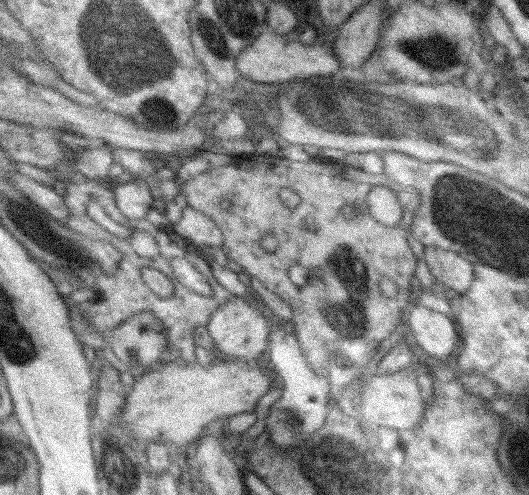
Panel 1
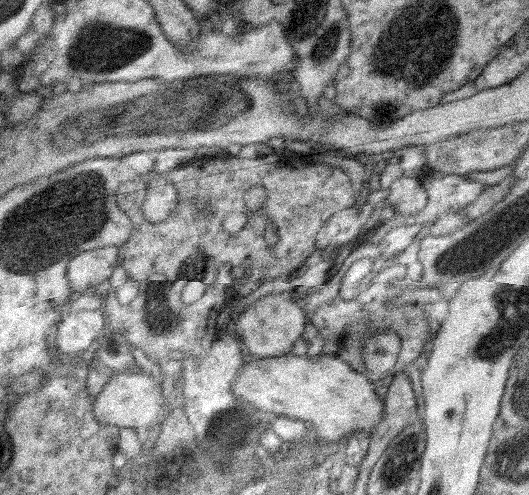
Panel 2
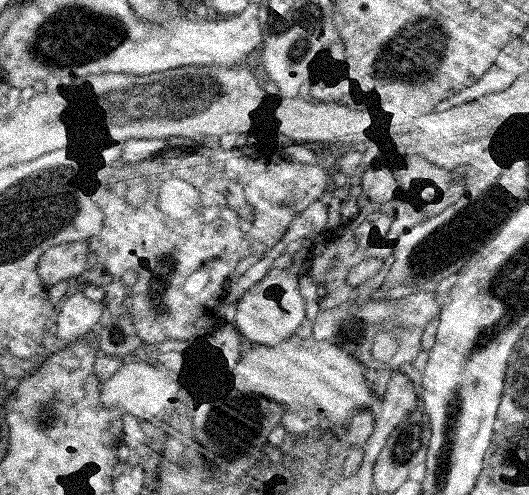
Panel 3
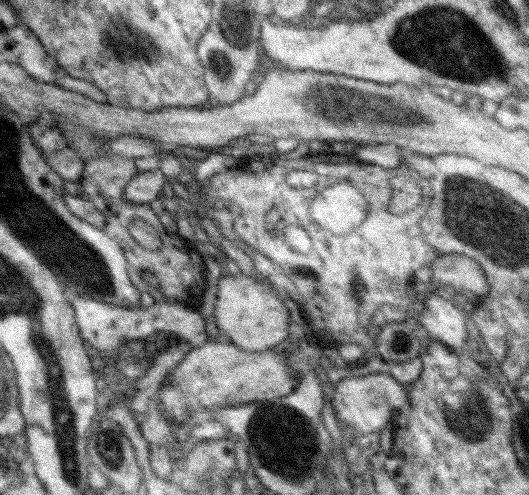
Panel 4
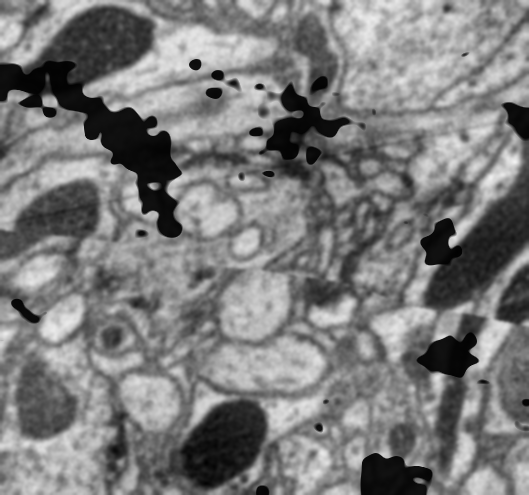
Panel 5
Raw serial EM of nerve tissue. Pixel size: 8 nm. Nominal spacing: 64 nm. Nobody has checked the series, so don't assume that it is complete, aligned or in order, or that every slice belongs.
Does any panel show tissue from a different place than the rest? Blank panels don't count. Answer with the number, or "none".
none

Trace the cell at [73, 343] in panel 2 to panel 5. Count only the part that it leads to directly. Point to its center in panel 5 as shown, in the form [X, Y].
[69, 314]

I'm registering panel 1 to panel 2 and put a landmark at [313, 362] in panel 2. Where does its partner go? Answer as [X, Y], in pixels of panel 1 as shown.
[201, 361]

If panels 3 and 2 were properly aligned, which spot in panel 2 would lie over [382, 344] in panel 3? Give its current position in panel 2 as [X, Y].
[379, 354]

